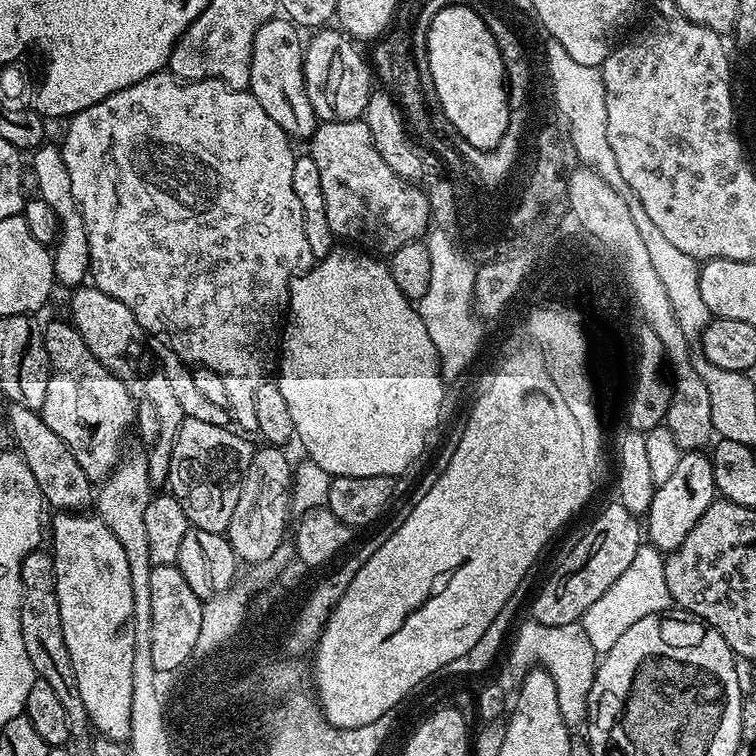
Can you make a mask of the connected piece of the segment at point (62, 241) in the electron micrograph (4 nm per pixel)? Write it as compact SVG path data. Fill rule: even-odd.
M51 142L35 149L31 153L30 167L38 178L38 196L53 208L58 214L62 229L59 240L54 245L52 271L57 285L65 284L68 290L75 290L85 283L90 276L90 261L88 259L88 235L84 232L84 219L76 207L74 190L70 190L70 174L66 174L64 159L59 147Z

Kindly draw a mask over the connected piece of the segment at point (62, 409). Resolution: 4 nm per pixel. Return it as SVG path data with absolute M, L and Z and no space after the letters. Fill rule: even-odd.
M67 319L45 323L43 330L50 371L46 398L38 410L40 417L44 419L46 426L50 426L50 430L54 430L54 434L58 434L58 438L62 438L62 442L66 442L66 446L70 446L70 454L74 454L78 466L82 466L86 478L103 482L122 459L120 447L124 444L124 435L133 431L136 422L137 397L132 397L132 392L128 389L131 387L125 381L119 380L113 372L106 370L106 366L102 366L102 362L98 362L94 354L90 354L86 342L82 342L80 332Z

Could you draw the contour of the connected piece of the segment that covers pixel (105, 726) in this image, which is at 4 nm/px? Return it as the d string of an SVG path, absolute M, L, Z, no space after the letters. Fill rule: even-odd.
M77 512L53 515L50 551L54 562L58 610L66 650L70 650L70 662L74 666L74 678L78 678L78 694L82 694L88 723L106 739L124 742L130 734L130 702L134 690L134 590L130 590L130 566L126 563L122 542L110 534L110 526L106 526L99 515L88 515Z

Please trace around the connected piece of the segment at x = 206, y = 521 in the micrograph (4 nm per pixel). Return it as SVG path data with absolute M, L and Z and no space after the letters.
M184 417L182 430L178 430L178 438L174 438L166 488L170 495L178 498L178 506L182 506L191 527L227 533L254 451L254 444L248 440L251 439L231 427L213 426L199 418Z

